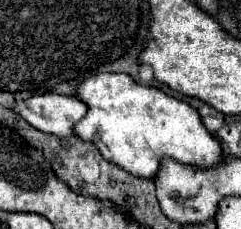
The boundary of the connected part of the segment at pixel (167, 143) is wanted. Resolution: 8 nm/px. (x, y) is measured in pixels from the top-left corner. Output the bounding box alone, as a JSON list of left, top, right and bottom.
[74,74,224,178]

